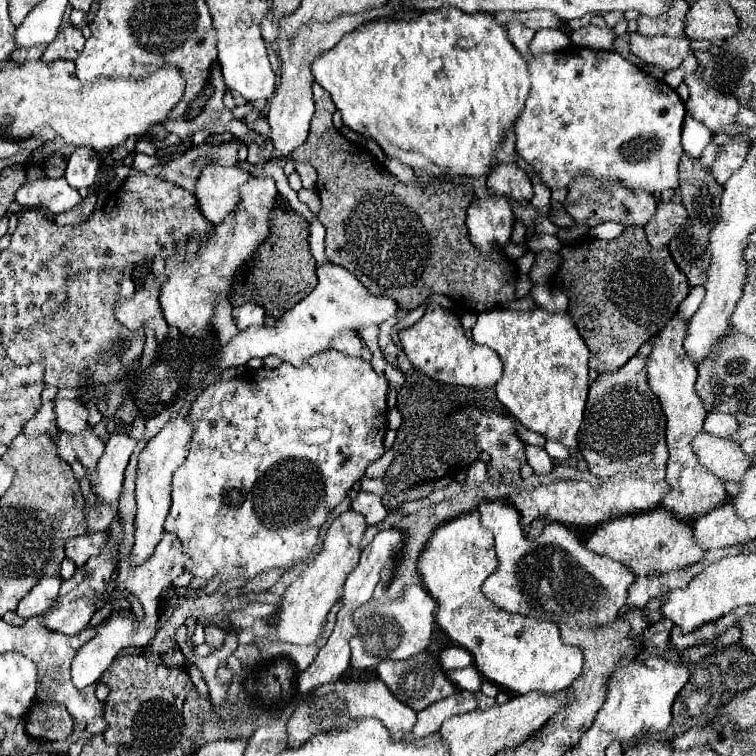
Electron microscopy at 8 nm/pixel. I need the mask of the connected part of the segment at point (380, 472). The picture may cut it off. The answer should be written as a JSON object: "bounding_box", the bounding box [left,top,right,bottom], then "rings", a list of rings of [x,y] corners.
{"bounding_box":[370,449,394,479],"rings":[[[390,449],[388,453],[384,453],[382,455],[382,459],[378,459],[378,461],[374,461],[372,465],[370,465],[370,479],[380,479],[380,477],[384,477],[384,471],[388,469],[388,465],[392,463],[392,455],[394,455],[394,451]]]}

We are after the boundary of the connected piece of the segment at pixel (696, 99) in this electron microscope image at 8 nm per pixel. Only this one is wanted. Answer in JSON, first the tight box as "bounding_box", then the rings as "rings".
{"bounding_box":[684,73,740,131],"rings":[[[686,73],[684,83],[690,89],[686,109],[694,119],[702,121],[710,131],[720,131],[736,123],[736,113],[740,109],[736,97],[708,87],[696,73]]]}

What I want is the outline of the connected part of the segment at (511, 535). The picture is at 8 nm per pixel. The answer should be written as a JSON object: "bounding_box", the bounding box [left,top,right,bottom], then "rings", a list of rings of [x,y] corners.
{"bounding_box":[478,501,634,625],"rings":[[[482,501],[478,505],[482,525],[494,533],[500,565],[484,585],[484,595],[510,613],[524,613],[552,623],[610,625],[626,605],[634,573],[598,553],[586,549],[562,523],[548,523],[538,539],[526,539],[520,527],[520,513],[504,501]]]}

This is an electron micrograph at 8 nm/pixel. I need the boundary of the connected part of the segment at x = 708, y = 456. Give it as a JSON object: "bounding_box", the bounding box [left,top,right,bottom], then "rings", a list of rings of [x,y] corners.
{"bounding_box":[694,431,752,483],"rings":[[[706,431],[696,435],[694,451],[706,469],[732,483],[740,483],[752,465],[752,459],[742,451],[738,443],[710,435]]]}

